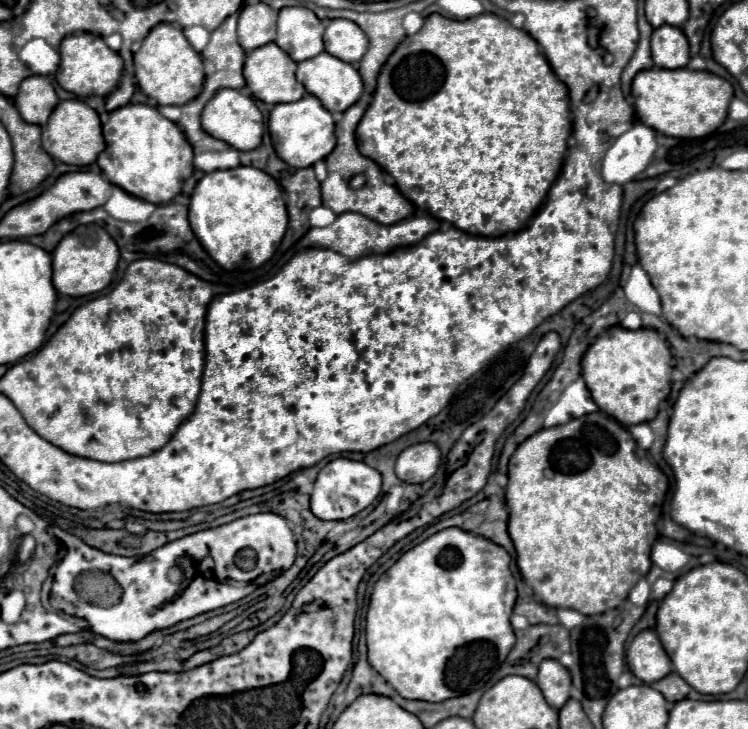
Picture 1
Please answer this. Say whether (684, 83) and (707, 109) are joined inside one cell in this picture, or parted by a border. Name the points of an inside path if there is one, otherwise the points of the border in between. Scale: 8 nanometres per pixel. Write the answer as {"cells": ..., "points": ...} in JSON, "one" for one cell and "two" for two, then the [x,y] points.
{"cells":"one","points":[[702,82]]}

